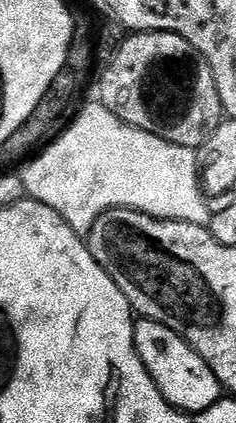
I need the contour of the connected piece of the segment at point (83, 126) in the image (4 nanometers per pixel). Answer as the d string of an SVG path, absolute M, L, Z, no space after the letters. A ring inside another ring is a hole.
M102 103L94 104L84 104L79 116L65 132L22 166L26 196L47 205L67 222L69 228L76 231L90 229L102 213L109 213L112 209L133 209L136 213L146 213L148 217L158 217L164 221L203 225L209 217L209 201L201 188L201 165L196 150L174 145L157 135L135 129L110 113Z

